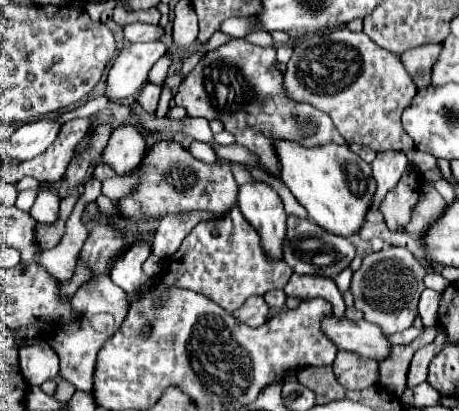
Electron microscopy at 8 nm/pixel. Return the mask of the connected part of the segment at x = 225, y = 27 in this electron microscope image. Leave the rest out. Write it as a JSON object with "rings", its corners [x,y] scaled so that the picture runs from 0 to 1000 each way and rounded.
{"rings":[[[542,39],[542,44],[499,44],[477,63],[477,73],[486,83],[495,83],[499,92],[529,92],[534,83],[547,78],[547,54],[551,54],[551,39]]]}

